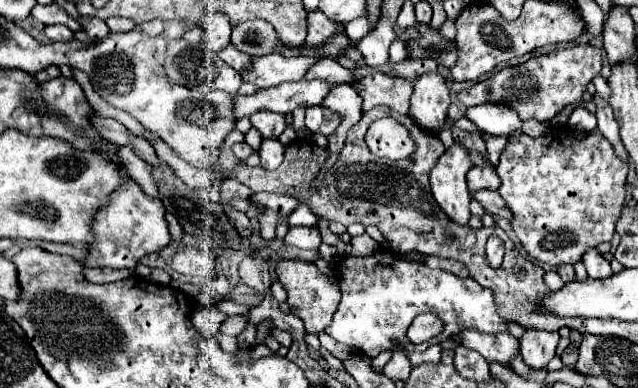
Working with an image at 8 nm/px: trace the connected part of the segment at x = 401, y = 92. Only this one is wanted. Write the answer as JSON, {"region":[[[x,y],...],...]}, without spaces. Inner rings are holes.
{"region":[[[373,70],[365,78],[355,80],[351,86],[363,98],[363,112],[371,110],[377,104],[385,104],[401,114],[409,112],[409,98],[413,92],[413,84],[407,78]]]}

